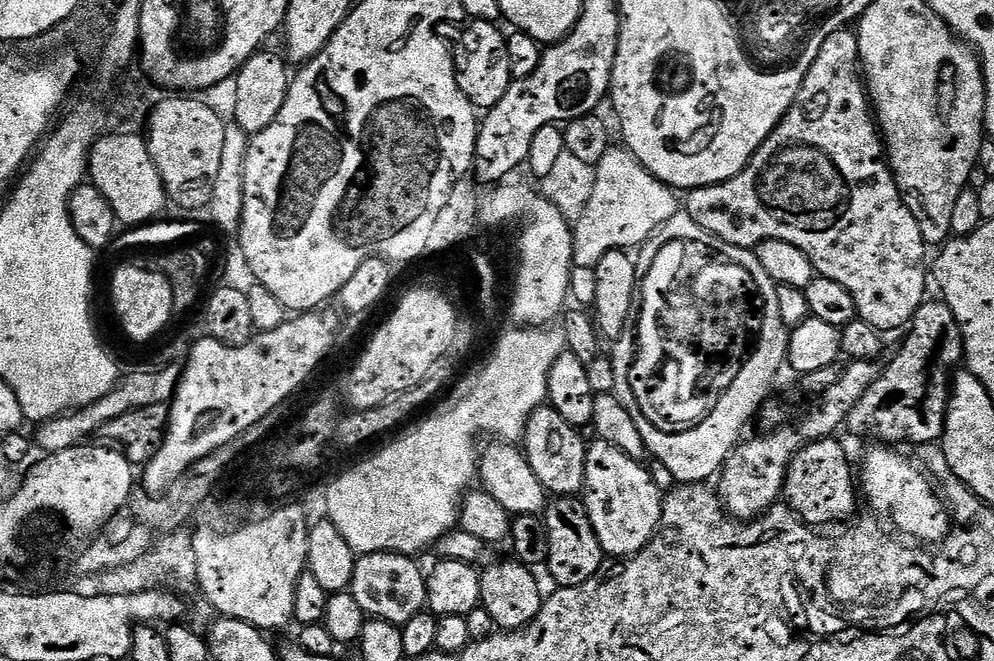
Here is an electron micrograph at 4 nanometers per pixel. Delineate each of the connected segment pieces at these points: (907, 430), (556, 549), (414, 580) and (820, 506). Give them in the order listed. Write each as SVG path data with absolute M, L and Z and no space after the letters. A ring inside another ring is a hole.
M921 304L908 334L900 353L887 362L881 377L866 390L847 418L847 430L856 436L877 436L884 446L935 444L943 437L950 377L962 364L964 335L947 304Z
M558 496L549 499L542 513L542 519L549 538L546 570L552 575L553 585L573 588L582 586L582 582L590 582L590 578L601 575L606 557L594 534L588 511L584 509L583 499L576 496Z
M366 552L357 559L354 566L354 578L350 589L352 596L358 601L358 606L369 617L385 620L397 626L403 626L414 618L414 614L425 611L428 602L428 581L425 569L416 565L417 561L411 556L404 556L401 552Z
M829 438L806 443L788 464L782 496L787 507L805 525L817 526L816 524L832 524L835 520L848 520L856 508L854 468L853 465L852 468L848 465L848 456L837 440Z

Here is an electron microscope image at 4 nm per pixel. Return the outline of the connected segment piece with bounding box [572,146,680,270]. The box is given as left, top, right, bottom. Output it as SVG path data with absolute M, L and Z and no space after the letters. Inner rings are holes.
M611 147L594 167L594 183L585 199L583 214L572 226L573 265L588 270L593 269L606 253L639 247L680 210L677 193L645 171L627 149Z

